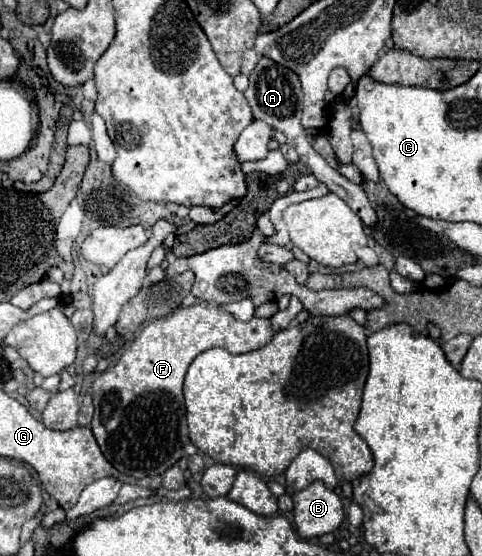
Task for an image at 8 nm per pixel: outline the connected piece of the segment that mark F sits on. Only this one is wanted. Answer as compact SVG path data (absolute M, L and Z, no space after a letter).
M205 304L181 308L167 318L145 324L119 362L93 380L95 416L91 430L105 458L121 474L133 478L157 476L169 470L189 444L183 378L193 358L211 346L245 354L269 344L273 334L271 322L265 318L253 316L249 322L239 322L233 314Z

